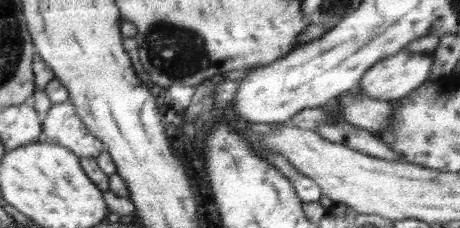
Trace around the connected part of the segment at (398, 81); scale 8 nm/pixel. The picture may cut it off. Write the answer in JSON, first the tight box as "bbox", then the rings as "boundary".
{"bbox":[355,50,434,100],"boundary":[[[400,50],[370,67],[355,89],[372,98],[398,100],[422,85],[434,63],[433,54],[414,54]]]}

